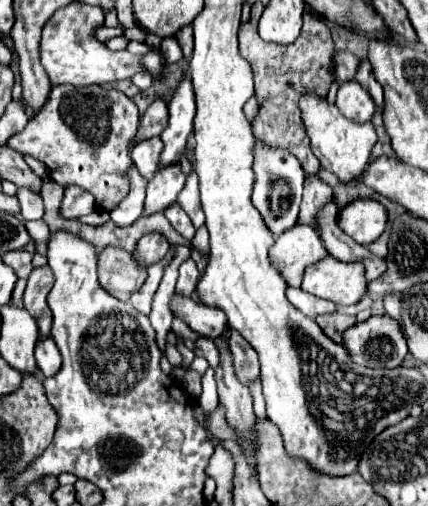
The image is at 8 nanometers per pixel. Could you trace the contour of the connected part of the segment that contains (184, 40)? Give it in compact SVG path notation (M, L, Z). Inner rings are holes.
M192 25L182 27L182 29L176 33L176 39L178 39L178 43L180 43L182 51L184 51L184 59L190 61L190 57L192 57Z

